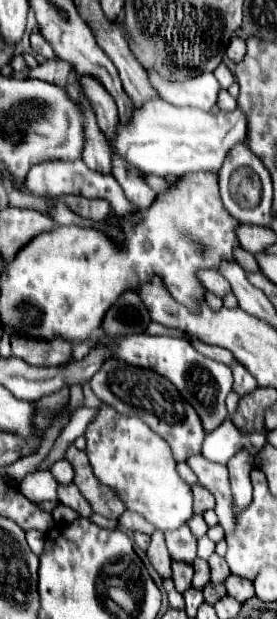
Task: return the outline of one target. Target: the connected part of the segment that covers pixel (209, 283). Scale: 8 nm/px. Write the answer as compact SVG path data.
M217 270L199 271L197 278L208 291L213 292L220 298L231 291L229 282Z

